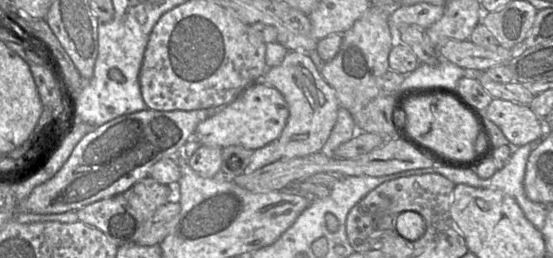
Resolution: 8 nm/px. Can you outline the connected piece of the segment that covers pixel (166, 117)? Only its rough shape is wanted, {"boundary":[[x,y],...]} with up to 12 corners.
{"boundary":[[221,108],[93,127],[18,211],[59,214],[127,191]]}

